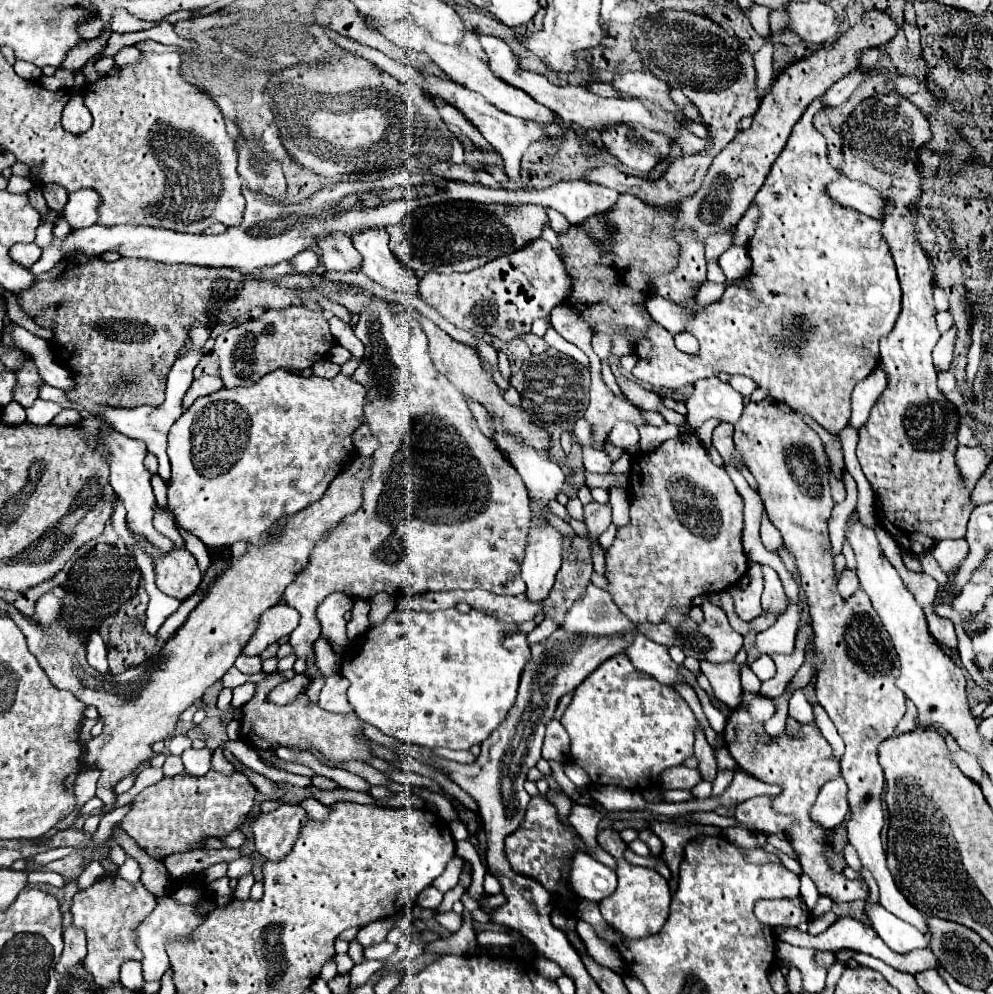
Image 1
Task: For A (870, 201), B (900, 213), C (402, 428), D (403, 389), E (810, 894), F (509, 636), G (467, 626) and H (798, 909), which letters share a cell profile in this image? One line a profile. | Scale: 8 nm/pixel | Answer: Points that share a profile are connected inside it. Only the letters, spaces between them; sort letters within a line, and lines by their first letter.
A
B
C D
E
F G
H

